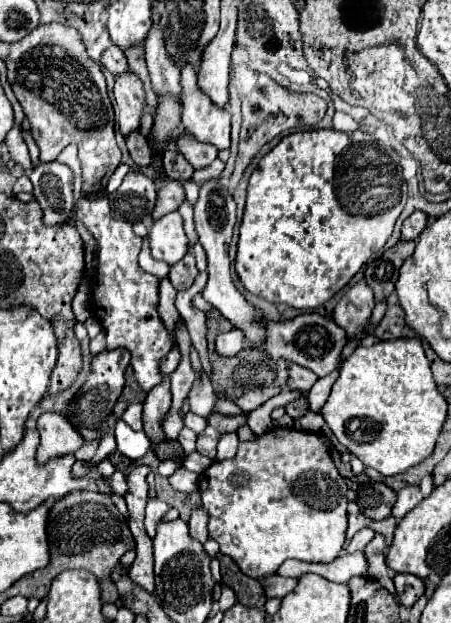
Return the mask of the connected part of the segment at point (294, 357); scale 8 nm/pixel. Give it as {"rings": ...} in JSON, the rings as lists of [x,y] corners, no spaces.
{"rings":[[[301,314],[285,322],[265,322],[265,326],[267,326],[267,340],[263,348],[273,358],[285,358],[289,362],[297,362],[313,370],[319,378],[341,368],[343,364],[341,352],[347,344],[347,336],[331,318],[319,314]]]}

